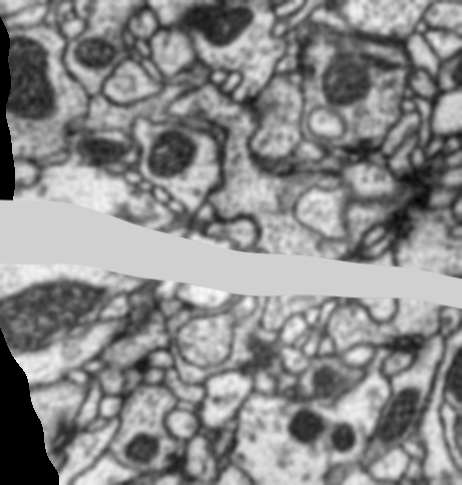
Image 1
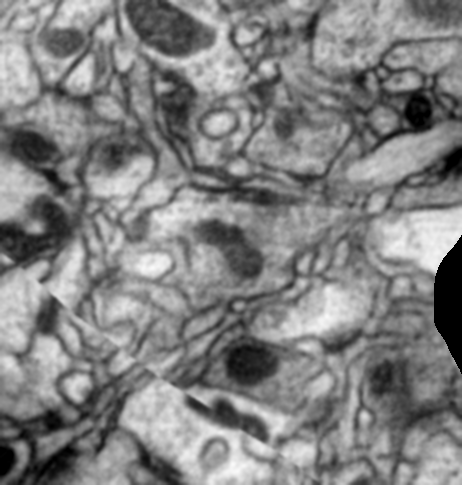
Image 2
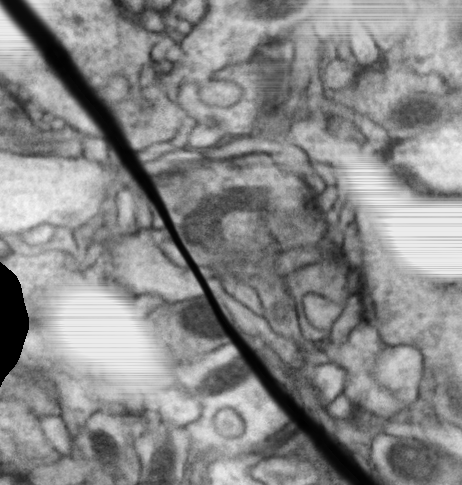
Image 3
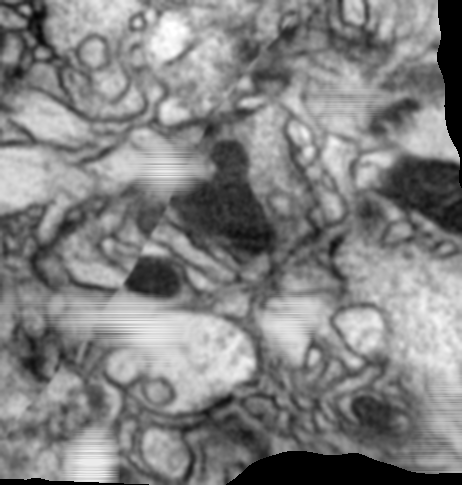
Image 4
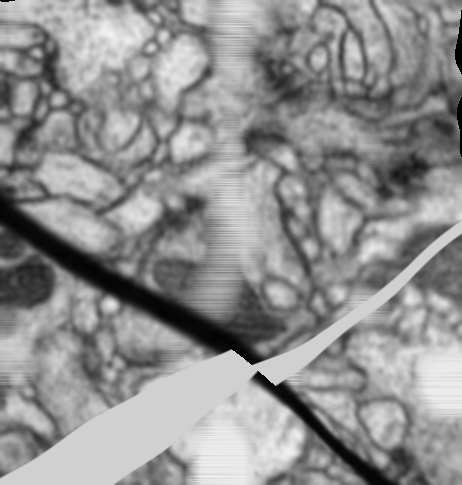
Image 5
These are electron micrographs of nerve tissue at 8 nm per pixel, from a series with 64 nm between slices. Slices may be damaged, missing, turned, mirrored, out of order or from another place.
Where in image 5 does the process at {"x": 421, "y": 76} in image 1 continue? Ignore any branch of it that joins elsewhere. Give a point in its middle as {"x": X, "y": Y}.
{"x": 23, "y": 96}

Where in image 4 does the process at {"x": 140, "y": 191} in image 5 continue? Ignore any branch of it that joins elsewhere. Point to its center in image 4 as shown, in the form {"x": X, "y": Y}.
{"x": 118, "y": 172}

